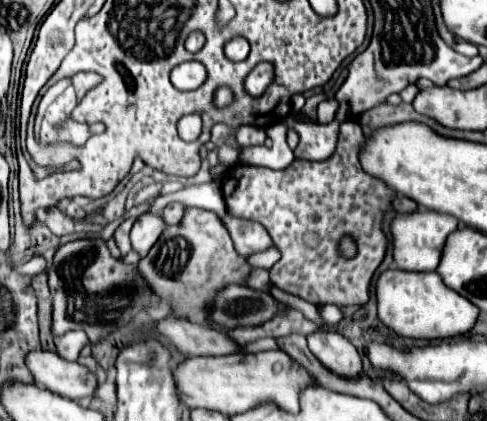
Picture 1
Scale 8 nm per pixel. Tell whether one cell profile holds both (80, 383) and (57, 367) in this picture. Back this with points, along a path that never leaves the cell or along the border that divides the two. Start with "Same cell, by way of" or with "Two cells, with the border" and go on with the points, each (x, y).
Same cell, by way of (70, 374)

